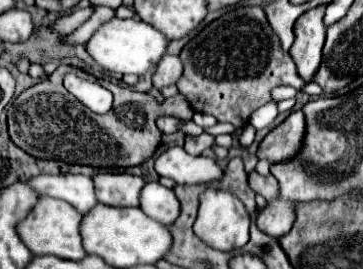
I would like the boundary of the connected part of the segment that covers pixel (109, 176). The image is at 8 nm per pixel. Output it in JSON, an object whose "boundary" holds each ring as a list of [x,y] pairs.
{"boundary":[[[98,172],[93,176],[95,194],[107,206],[139,206],[139,192],[145,184],[141,176],[127,172]]]}

